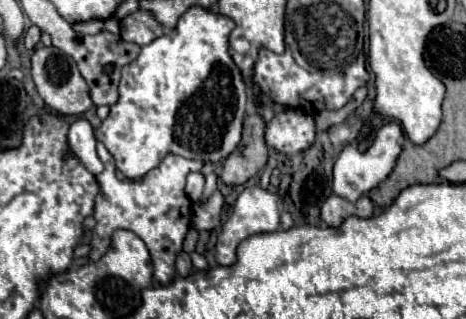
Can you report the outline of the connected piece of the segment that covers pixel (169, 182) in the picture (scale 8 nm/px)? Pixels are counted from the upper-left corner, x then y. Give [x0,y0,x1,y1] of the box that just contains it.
[89,143,203,283]

